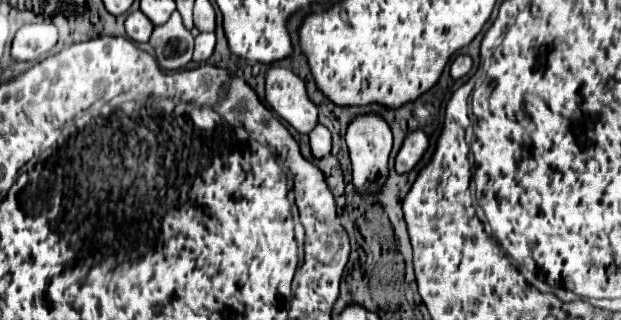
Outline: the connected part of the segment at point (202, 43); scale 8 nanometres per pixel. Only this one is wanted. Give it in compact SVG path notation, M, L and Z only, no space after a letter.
M210 32L210 34L198 34L196 36L196 44L194 44L194 56L192 60L194 62L206 62L212 52L214 52L214 44L216 44L216 36Z

